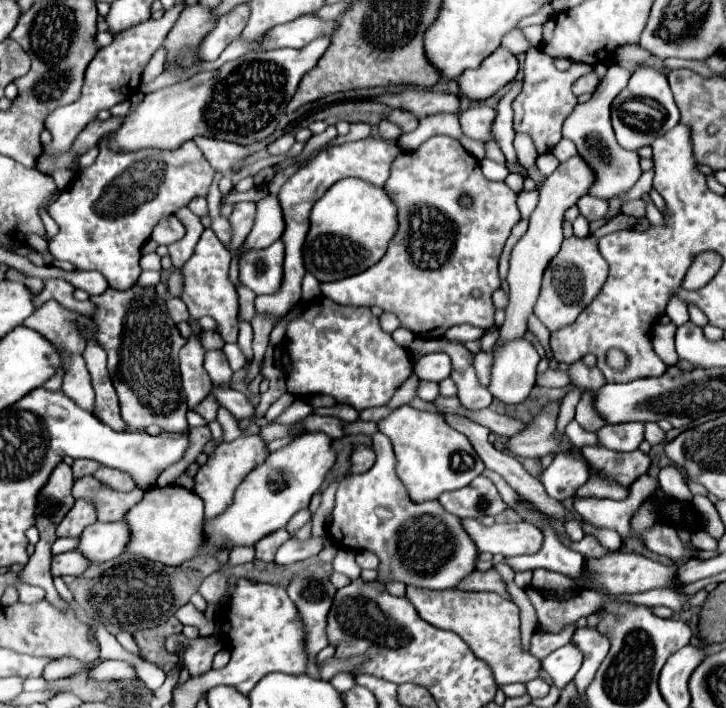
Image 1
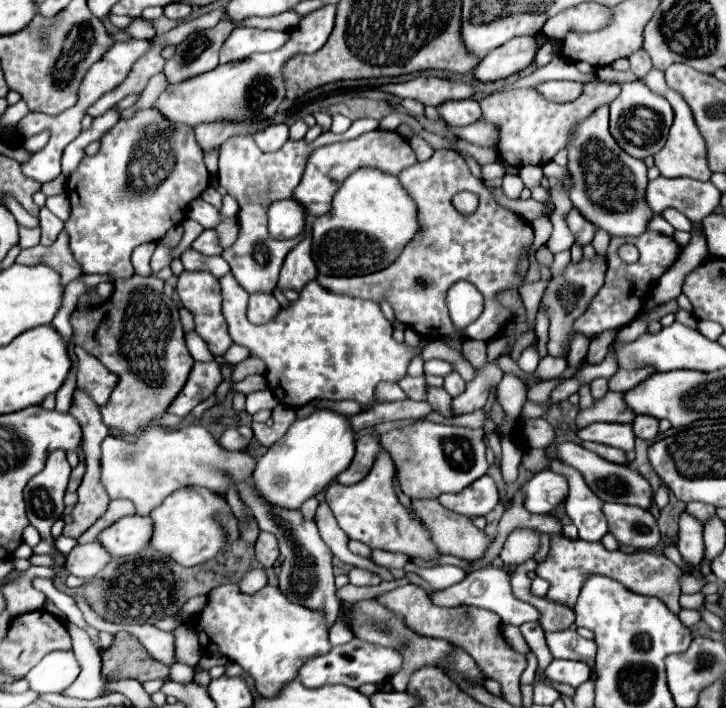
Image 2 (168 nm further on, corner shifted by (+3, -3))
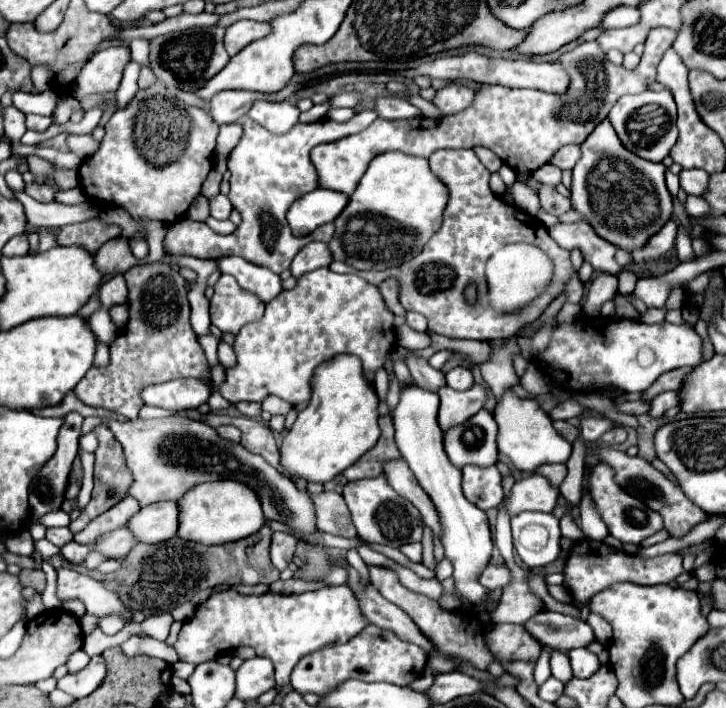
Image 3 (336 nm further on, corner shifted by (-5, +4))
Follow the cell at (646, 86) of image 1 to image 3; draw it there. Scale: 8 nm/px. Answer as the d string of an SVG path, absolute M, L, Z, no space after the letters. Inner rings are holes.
M646 90L640 94L622 96L610 110L608 120L612 122L618 138L630 152L652 162L662 162L678 138L676 102L668 90L660 90L660 92Z

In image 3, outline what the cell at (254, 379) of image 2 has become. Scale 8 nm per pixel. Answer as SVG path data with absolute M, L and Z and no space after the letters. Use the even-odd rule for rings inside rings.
M226 342L218 344L218 358L220 358L220 364L224 368L234 368L236 366L236 354L234 354L232 346L228 346Z

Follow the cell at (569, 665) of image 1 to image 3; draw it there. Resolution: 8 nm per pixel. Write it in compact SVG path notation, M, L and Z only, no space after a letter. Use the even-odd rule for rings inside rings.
M576 648L568 652L568 658L570 658L570 666L576 678L590 678L600 668L598 656L590 652L588 648Z

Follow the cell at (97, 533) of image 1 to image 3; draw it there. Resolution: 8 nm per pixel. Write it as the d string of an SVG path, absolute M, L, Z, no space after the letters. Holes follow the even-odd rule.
M156 502L140 508L130 520L128 530L136 542L158 544L176 536L176 502Z

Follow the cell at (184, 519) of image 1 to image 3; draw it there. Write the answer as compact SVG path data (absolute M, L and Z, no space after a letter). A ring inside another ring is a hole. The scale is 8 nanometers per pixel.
M216 480L194 484L180 500L178 500L178 536L186 542L196 542L204 546L218 546L226 542L240 540L258 532L264 524L264 514L258 498L252 490L244 488L244 484L236 484L232 480Z

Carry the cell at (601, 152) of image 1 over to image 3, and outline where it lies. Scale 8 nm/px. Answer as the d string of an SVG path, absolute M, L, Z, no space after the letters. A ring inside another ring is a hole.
M608 118L592 130L580 148L582 158L572 170L572 206L584 214L596 234L610 244L628 252L644 246L648 238L670 220L672 214L672 196L664 184L666 166L628 152L624 144L620 144L620 138Z

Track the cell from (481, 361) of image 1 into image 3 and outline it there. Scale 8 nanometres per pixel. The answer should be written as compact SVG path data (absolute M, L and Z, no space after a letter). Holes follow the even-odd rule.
M474 384L466 392L456 392L450 386L440 388L440 412L438 412L438 424L440 428L450 428L456 424L462 424L464 420L472 418L478 410L486 404L486 388L480 384Z

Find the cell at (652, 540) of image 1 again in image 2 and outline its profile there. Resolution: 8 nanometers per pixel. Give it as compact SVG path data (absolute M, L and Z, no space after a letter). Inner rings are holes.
M604 503L602 513L608 521L608 533L612 533L620 545L630 545L636 549L658 547L660 531L650 511L634 505Z

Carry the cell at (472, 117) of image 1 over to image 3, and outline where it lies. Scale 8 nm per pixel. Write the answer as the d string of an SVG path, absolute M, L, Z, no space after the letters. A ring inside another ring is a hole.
M450 84L436 92L436 98L432 100L444 114L458 114L472 106L474 92L468 88L462 88L458 84Z

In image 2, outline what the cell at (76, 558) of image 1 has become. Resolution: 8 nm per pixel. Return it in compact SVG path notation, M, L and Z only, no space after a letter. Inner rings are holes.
M92 541L92 543L86 543L86 545L76 545L68 553L66 569L72 575L90 579L96 573L100 573L108 565L110 559L112 557L108 555L108 551L104 551L104 547L98 541Z

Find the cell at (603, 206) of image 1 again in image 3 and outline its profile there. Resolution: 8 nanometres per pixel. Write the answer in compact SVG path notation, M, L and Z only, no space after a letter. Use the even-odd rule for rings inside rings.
M574 222L574 224L556 224L548 228L550 236L556 240L566 250L578 248L588 260L596 272L608 272L608 274L618 274L622 272L620 264L616 264L614 254L616 246L600 238L594 228L588 222Z

